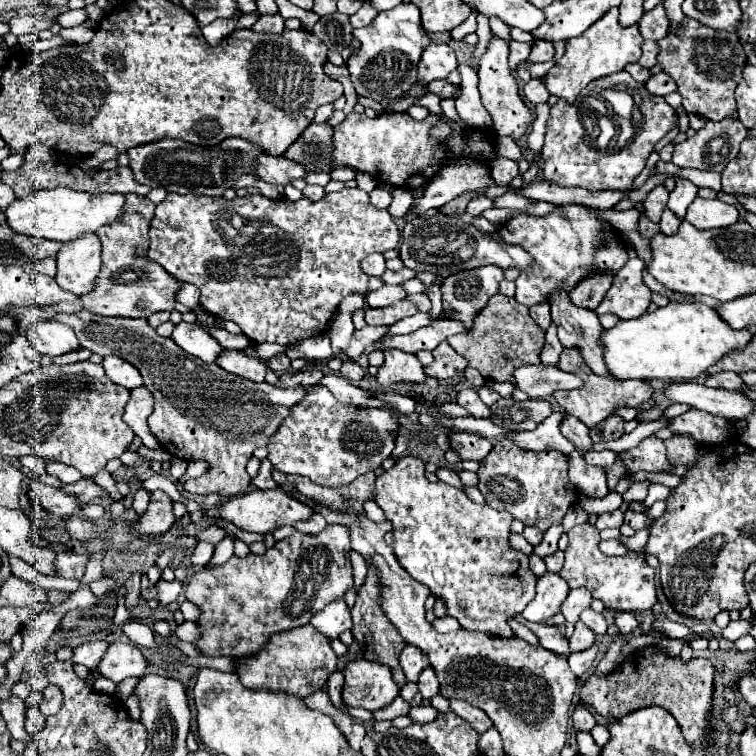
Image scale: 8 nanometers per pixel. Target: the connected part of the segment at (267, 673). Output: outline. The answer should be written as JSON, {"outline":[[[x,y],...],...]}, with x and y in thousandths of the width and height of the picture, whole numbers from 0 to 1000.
{"outline":[[[399,827],[376,837],[365,837],[357,843],[349,858],[344,858],[333,869],[320,869],[312,874],[312,893],[323,909],[339,911],[352,909],[360,914],[378,914],[394,922],[407,922],[415,914],[431,906],[431,898],[439,885],[444,885],[447,869],[437,856],[437,845],[410,832],[410,827]]]}

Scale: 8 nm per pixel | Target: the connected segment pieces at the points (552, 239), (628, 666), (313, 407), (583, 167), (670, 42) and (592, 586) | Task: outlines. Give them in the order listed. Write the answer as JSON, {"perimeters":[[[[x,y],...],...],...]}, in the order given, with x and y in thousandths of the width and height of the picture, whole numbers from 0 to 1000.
{"perimeters":[[[[749,271],[735,276],[730,287],[730,300],[725,295],[725,284],[683,284],[659,303],[664,319],[688,324],[704,340],[704,351],[690,356],[683,369],[683,398],[696,406],[725,401],[730,385],[738,380],[743,385],[757,385],[770,369],[783,361],[815,364],[815,358],[823,356],[831,345],[828,327],[815,316],[812,308],[802,308],[802,316],[794,313],[796,306],[807,303],[807,295],[791,287],[783,276],[770,271]]],[[[852,856],[836,864],[812,890],[799,896],[780,893],[767,911],[767,927],[791,946],[812,951],[860,933],[870,933],[892,946],[907,980],[918,983],[939,972],[934,959],[942,935],[942,898],[944,882],[937,872],[915,872],[905,880],[899,869],[884,869],[870,856]]],[[[413,512],[384,541],[368,570],[354,583],[354,607],[373,626],[394,626],[421,642],[450,644],[474,628],[495,623],[519,602],[529,575],[529,557],[521,544],[455,536],[429,512]]],[[[820,94],[810,102],[796,104],[796,110],[820,112],[820,120],[828,120],[839,131],[839,179],[831,189],[820,189],[810,200],[796,200],[788,192],[791,165],[786,160],[786,144],[770,144],[751,139],[751,134],[738,134],[728,142],[728,155],[722,160],[722,189],[717,194],[720,210],[720,237],[733,239],[743,247],[772,247],[778,253],[802,253],[802,250],[835,250],[836,239],[847,231],[854,218],[857,205],[865,200],[865,192],[892,168],[894,147],[876,131],[854,120],[852,112],[841,110],[828,94]]],[[[907,22],[899,38],[878,49],[870,62],[870,83],[878,89],[878,97],[894,107],[907,149],[921,149],[939,160],[952,160],[974,147],[971,118],[981,102],[981,89],[987,86],[987,73],[974,44],[950,41]]],[[[780,692],[762,694],[751,705],[751,724],[749,724],[749,742],[741,753],[741,763],[751,769],[754,779],[775,776],[786,792],[794,792],[802,806],[812,808],[839,808],[849,811],[862,806],[868,798],[865,782],[865,753],[854,745],[849,731],[833,731],[825,737],[804,737],[791,726],[794,708],[791,700]]]]}

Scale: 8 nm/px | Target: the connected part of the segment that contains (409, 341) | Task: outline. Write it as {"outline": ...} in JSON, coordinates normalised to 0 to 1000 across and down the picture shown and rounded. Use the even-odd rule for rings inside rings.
{"outline":[[[577,422],[569,430],[548,438],[548,440],[540,440],[540,443],[516,443],[516,440],[511,440],[505,448],[487,456],[481,462],[481,470],[489,470],[492,464],[513,464],[513,462],[529,462],[534,467],[550,467],[556,462],[571,464],[585,451],[590,451],[595,443],[603,443],[603,440],[614,440],[614,433],[608,430],[608,425]]]}

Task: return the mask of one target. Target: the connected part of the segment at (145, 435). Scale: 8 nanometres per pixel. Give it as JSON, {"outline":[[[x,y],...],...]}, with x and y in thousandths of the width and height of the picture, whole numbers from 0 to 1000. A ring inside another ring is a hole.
{"outline":[[[190,509],[175,515],[172,528],[164,538],[164,557],[175,565],[175,570],[188,581],[196,594],[209,594],[212,586],[206,583],[206,578],[201,578],[193,560],[196,546],[201,546],[201,522],[190,515]]]}

